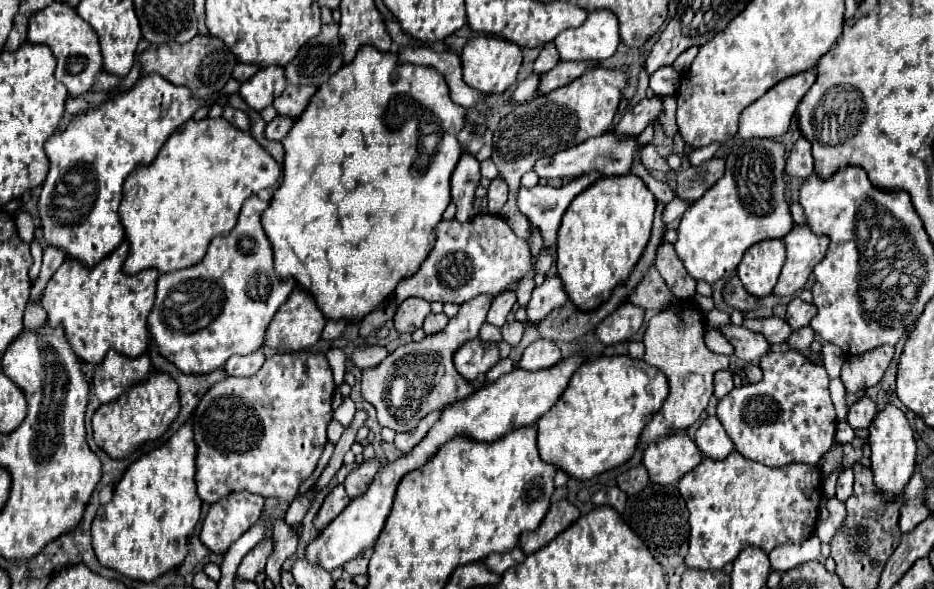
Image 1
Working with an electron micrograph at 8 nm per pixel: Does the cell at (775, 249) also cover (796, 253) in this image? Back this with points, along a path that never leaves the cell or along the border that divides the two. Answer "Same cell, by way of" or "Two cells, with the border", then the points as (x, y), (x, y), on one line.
Two cells, with the border (773, 293), (775, 284), (779, 279), (779, 274), (781, 273), (783, 264), (786, 260), (785, 243), (783, 242), (783, 239)

